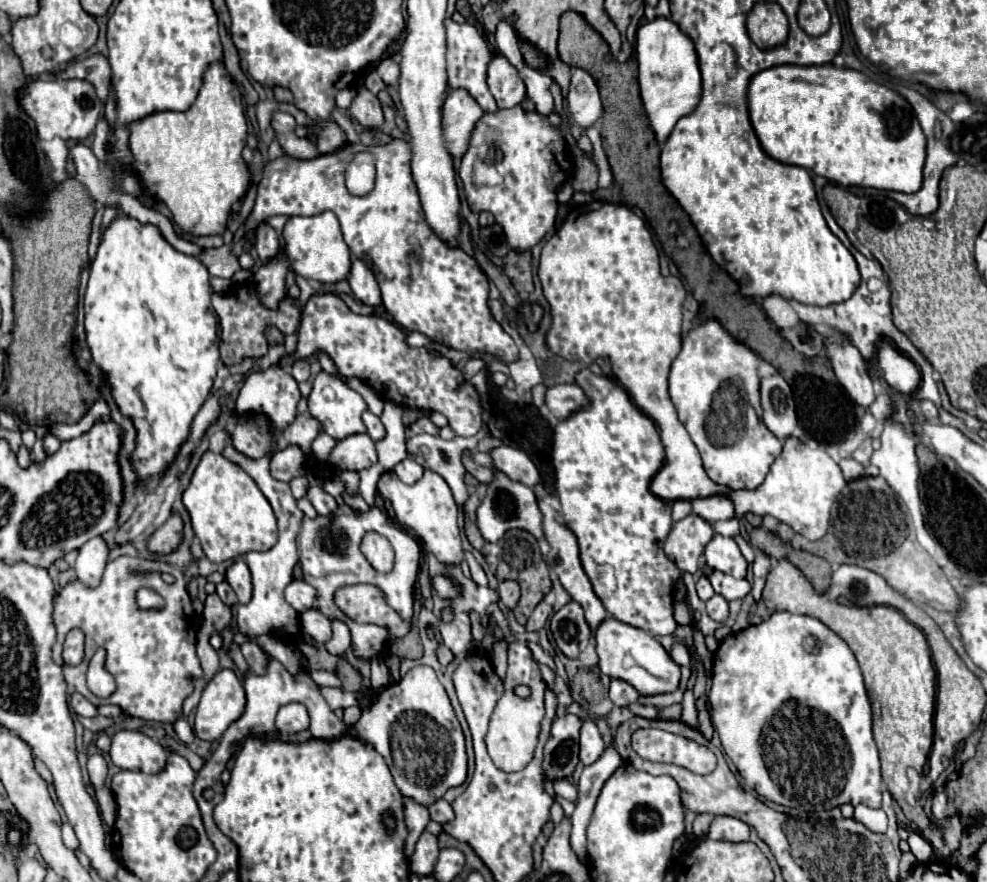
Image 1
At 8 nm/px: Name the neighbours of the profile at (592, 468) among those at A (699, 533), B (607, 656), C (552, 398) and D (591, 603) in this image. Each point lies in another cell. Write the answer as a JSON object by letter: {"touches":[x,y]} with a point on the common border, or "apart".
{"A":{"touches":[667,555]},"B":{"touches":[632,625]},"C":{"touches":[581,407]},"D":{"touches":[580,563]}}

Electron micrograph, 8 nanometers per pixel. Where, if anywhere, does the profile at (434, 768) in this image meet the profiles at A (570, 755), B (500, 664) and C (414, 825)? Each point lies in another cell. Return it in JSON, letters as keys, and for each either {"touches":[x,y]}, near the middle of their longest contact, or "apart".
{"A":"apart","B":"apart","C":{"touches":[416,802]}}

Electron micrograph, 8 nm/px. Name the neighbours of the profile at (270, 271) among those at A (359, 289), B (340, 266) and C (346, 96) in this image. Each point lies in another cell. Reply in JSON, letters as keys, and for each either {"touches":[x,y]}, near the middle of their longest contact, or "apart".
{"A":"apart","B":{"touches":[287,257]},"C":"apart"}

